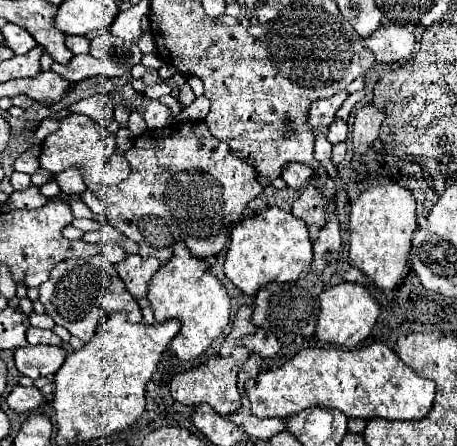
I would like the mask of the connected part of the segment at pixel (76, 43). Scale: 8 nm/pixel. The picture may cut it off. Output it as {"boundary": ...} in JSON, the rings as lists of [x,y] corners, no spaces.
{"boundary":[[[67,36],[65,45],[73,53],[89,53],[89,39],[85,39],[85,36]]]}

